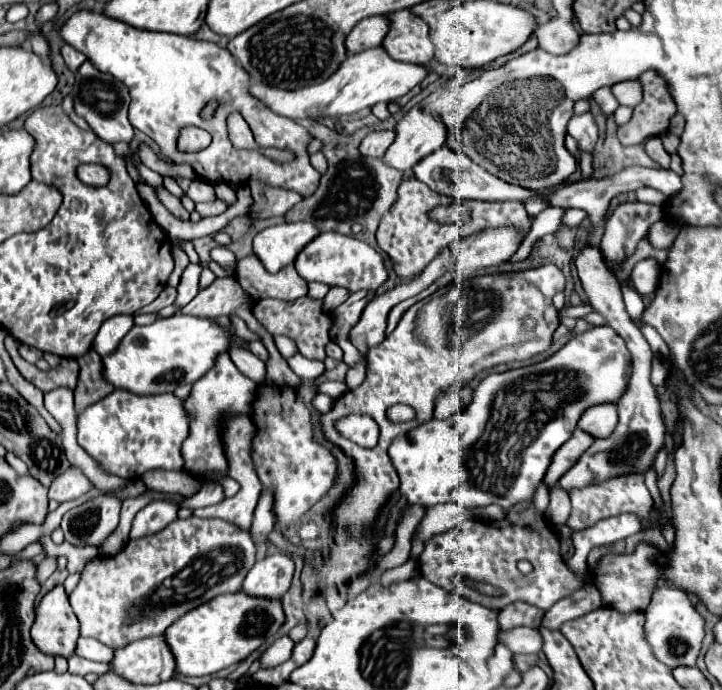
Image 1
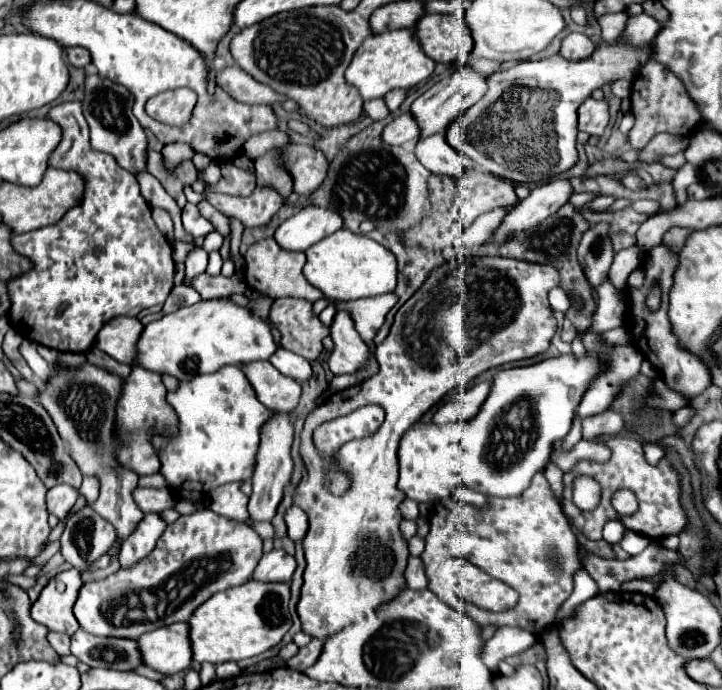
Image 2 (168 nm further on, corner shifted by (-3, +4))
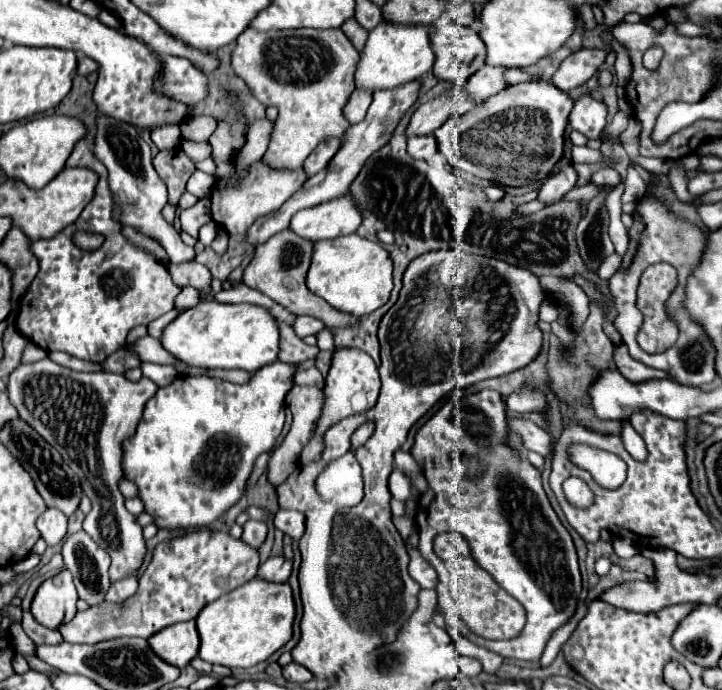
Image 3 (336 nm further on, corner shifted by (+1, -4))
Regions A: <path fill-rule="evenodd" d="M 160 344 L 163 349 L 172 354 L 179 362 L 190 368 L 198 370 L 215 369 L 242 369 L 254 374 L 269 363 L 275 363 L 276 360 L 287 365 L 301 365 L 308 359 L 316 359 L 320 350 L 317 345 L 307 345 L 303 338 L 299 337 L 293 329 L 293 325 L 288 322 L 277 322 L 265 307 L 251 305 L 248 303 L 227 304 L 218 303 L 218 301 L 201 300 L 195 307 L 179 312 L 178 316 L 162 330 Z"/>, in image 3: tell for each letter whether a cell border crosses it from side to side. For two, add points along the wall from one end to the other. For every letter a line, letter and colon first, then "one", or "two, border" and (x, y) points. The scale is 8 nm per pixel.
A: two, border (278, 323), (278, 341), (277, 359)

